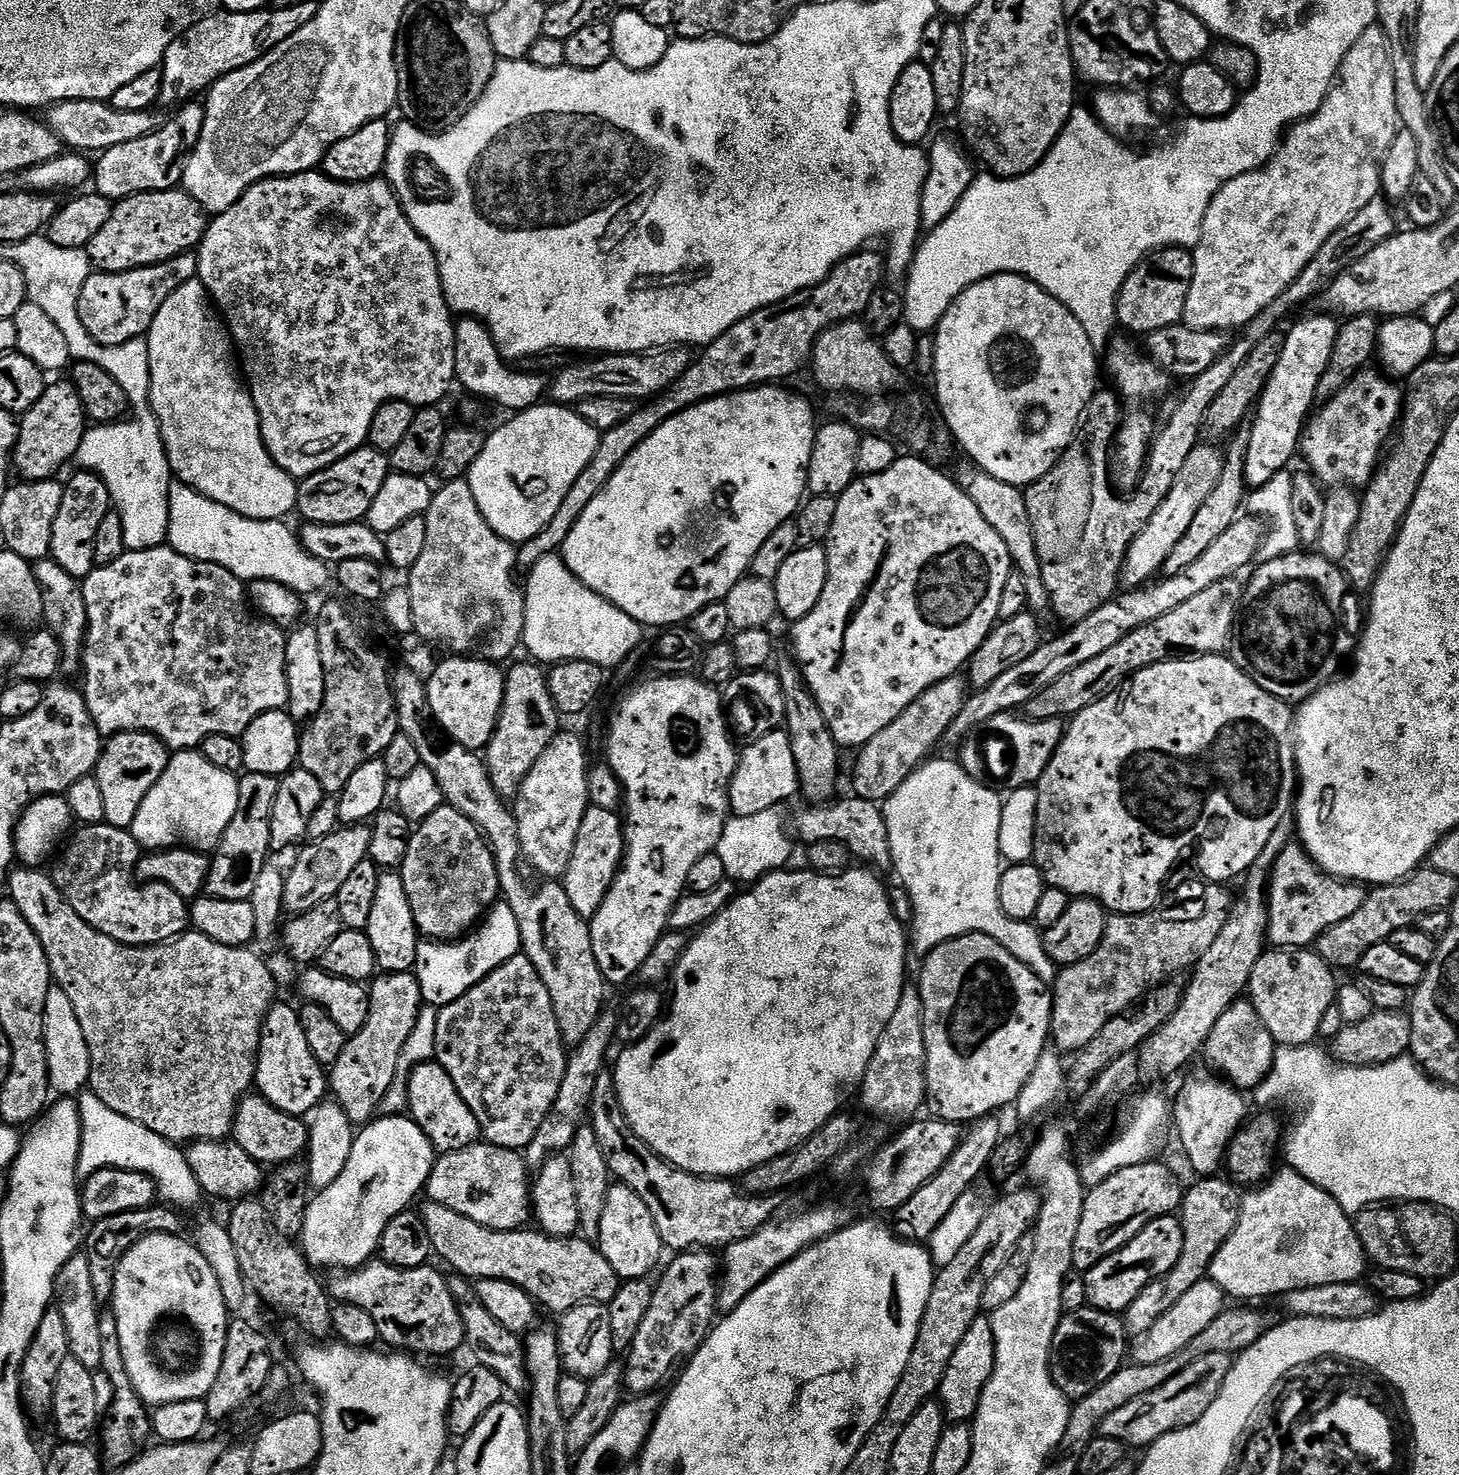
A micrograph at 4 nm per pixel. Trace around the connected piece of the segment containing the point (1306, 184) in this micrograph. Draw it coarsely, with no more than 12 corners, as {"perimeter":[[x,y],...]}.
{"perimeter":[[1379,26],[1206,210],[1182,321],[1243,329],[1381,195]]}

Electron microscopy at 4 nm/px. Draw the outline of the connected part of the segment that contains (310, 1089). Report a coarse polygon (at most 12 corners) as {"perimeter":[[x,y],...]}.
{"perimeter":[[273,1003],[255,1087],[304,1118],[325,1099],[299,1011]]}

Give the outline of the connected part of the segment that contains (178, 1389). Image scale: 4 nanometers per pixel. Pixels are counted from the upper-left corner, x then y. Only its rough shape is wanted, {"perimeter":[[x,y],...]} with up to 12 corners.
{"perimeter":[[148,1233],[110,1310],[148,1406],[203,1400],[230,1309],[207,1255]]}

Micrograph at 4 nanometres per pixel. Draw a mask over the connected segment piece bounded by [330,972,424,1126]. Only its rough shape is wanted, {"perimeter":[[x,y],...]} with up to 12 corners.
{"perimeter":[[412,972],[377,975],[370,1014],[330,1066],[331,1099],[369,1123],[424,1004]]}

